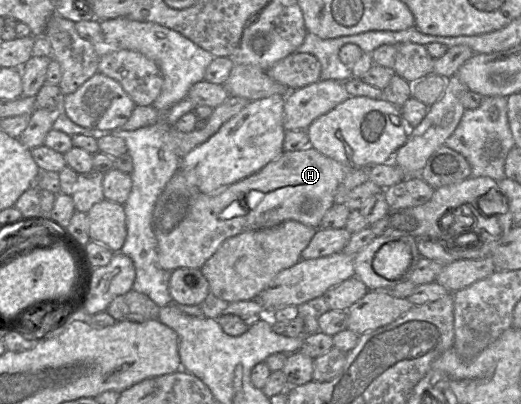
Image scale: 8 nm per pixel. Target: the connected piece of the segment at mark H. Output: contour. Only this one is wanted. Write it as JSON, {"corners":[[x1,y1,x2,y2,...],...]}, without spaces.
{"corners":[[308,146,305,149,298,150,298,151,292,151,292,152,283,151,283,153,278,158,269,162,261,170,250,175,249,177,244,178,228,187,225,187,217,193,204,194,196,186,191,185,187,182,182,172,180,171,180,166,179,166,179,169,177,170,177,172,175,172,174,175,171,177,171,179,167,182,163,191,158,197,153,210,153,214,152,214,152,230,157,240,158,263,160,267,166,271,173,271,178,268,200,269,203,266,203,264,216,252,218,247,226,239,236,236,243,232,271,228,288,220,297,221,306,226,310,226,315,229,318,229,320,227,320,223,325,213,334,204,334,194,338,185,342,182,345,175,352,169,369,169,369,168,354,168,354,167,346,166,344,164,337,162,336,160,333,160,327,156,324,156,323,154,319,153,317,150,315,150,311,146]]}

